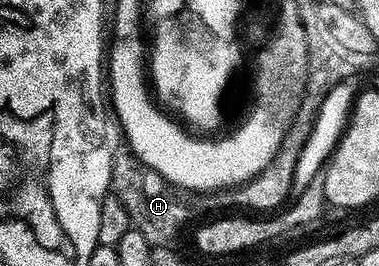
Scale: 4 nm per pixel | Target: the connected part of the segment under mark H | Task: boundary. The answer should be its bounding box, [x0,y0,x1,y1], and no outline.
[111,30,358,247]

